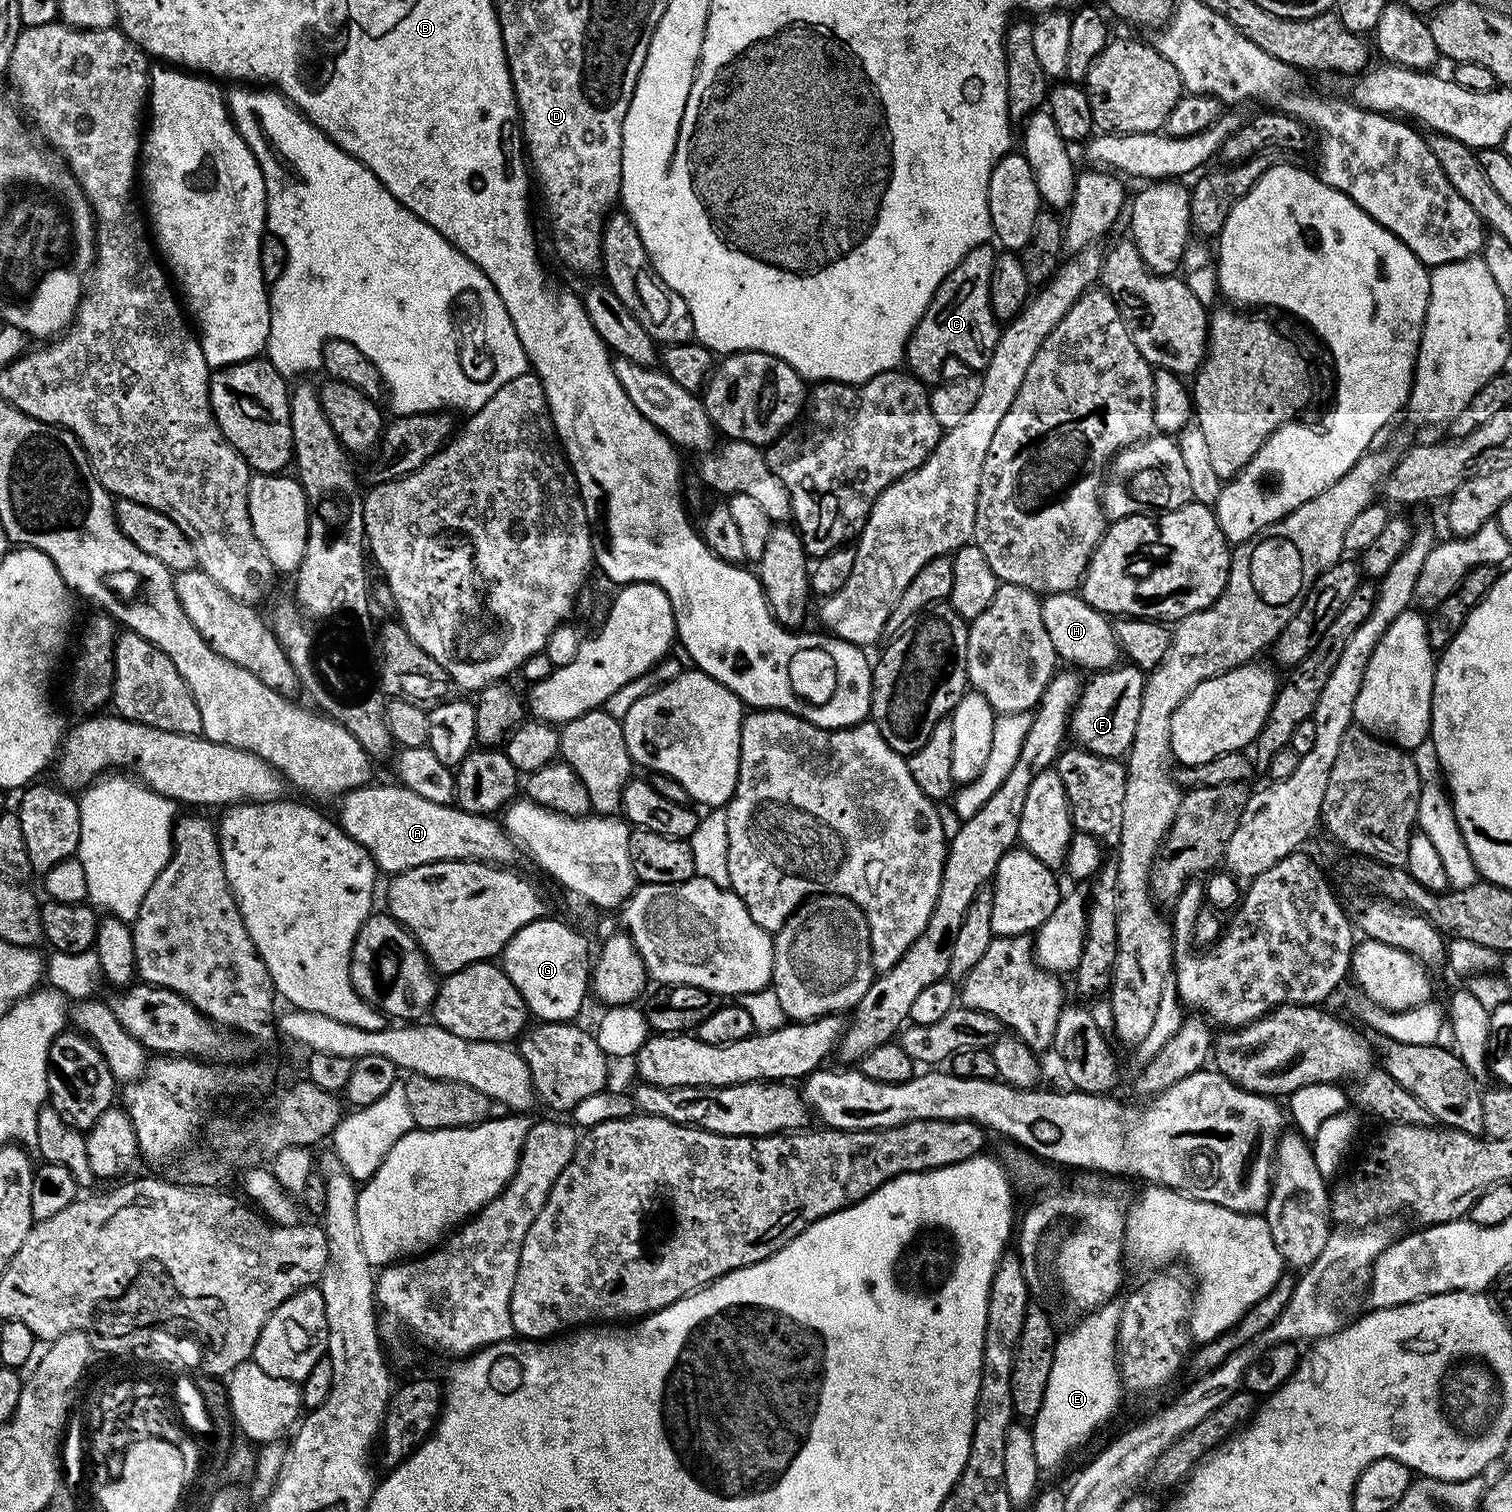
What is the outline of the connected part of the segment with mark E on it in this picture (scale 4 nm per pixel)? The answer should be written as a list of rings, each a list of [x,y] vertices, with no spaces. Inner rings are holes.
[[[1103,1304],[1088,1316],[1075,1321],[1068,1333],[1056,1341],[1054,1366],[1042,1398],[1042,1410],[1031,1421],[1034,1458],[1042,1470],[1056,1468],[1071,1452],[1076,1452],[1108,1419],[1120,1404],[1122,1385],[1116,1359],[1116,1335],[1121,1305]]]

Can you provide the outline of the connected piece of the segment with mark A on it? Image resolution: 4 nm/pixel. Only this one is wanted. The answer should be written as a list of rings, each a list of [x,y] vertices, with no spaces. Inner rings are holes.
[[[369,782],[361,788],[351,788],[339,797],[340,816],[338,823],[354,842],[358,842],[372,855],[372,861],[381,873],[395,874],[405,872],[414,866],[426,866],[430,862],[443,860],[483,860],[486,864],[497,866],[515,865],[517,845],[504,830],[503,823],[492,816],[475,816],[463,812],[452,804],[439,804],[422,798],[422,794],[414,794],[414,790],[405,788],[399,782],[392,784],[376,784]]]

